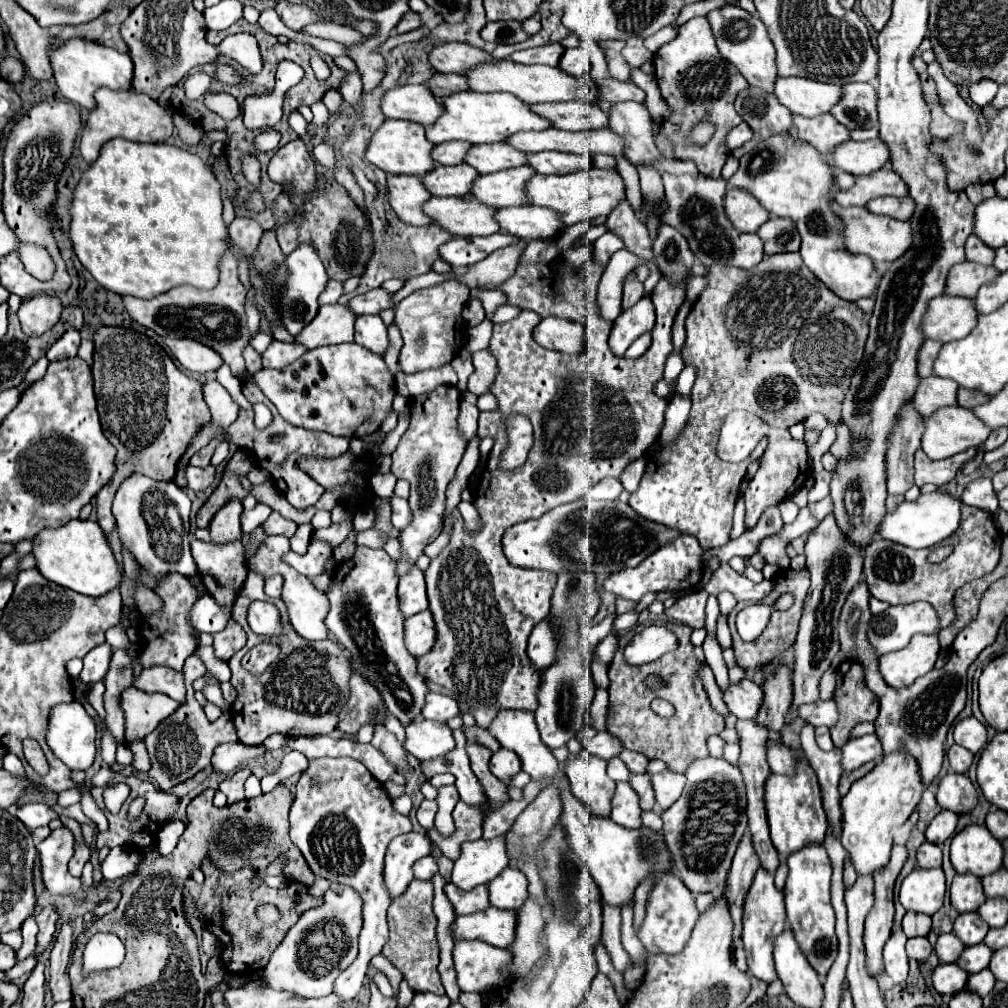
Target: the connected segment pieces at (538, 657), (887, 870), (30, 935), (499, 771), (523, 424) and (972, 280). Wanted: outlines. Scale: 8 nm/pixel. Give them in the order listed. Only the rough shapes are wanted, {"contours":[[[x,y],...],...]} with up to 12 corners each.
{"contours":[[[547,618],[533,628],[527,656],[539,670],[555,660],[555,632]],[[905,846],[873,874],[875,904],[865,920],[867,972],[883,974],[881,952],[891,936],[895,880],[907,860]],[[39,908],[23,922],[23,946],[17,950],[17,960],[31,956],[35,948]],[[501,748],[489,768],[499,780],[521,772],[515,752]],[[529,418],[505,420],[507,448],[499,468],[513,470],[527,460],[533,444]],[[971,262],[955,264],[943,294],[971,298],[999,272]]]}

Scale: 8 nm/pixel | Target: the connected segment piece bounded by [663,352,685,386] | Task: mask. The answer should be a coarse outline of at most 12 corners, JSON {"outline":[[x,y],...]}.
{"outline":[[671,352],[665,366],[665,380],[673,386],[683,364],[677,352]]}

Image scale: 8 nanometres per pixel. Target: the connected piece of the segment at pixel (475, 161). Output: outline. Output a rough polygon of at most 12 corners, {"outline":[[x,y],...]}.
{"outline":[[475,144],[465,164],[479,174],[523,166],[525,152],[509,144]]}

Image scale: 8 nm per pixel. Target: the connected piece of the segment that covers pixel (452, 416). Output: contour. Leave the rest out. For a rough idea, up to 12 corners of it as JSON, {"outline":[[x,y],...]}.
{"outline":[[459,390],[411,400],[391,470],[411,482],[399,532],[403,578],[443,526],[465,452]]}

